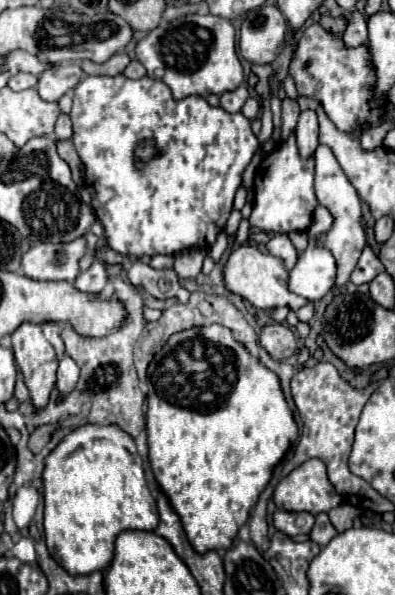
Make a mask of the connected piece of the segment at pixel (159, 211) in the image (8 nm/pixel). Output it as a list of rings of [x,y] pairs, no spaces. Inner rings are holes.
[[[85,77],[75,87],[71,121],[73,143],[85,165],[91,207],[105,229],[107,245],[117,253],[137,259],[147,255],[177,255],[191,247],[209,249],[225,231],[233,197],[243,185],[241,175],[259,149],[259,137],[251,131],[251,121],[243,113],[227,113],[223,107],[211,107],[203,97],[175,101],[171,89],[151,77]],[[145,143],[153,143],[157,153],[141,161],[135,151]]]

